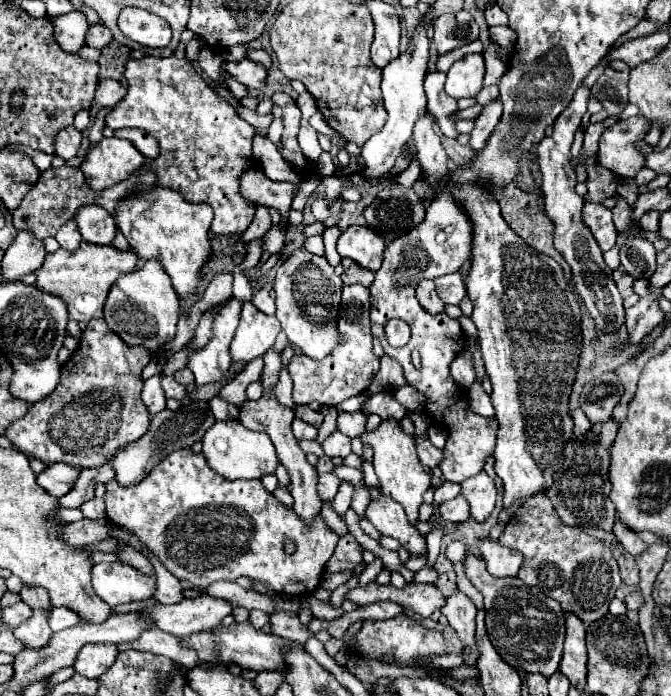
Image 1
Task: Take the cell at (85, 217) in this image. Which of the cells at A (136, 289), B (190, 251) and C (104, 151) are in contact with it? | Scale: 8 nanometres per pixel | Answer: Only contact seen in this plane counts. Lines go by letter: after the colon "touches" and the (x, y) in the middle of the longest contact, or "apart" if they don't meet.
A: apart
B: touches (115, 222)
C: apart

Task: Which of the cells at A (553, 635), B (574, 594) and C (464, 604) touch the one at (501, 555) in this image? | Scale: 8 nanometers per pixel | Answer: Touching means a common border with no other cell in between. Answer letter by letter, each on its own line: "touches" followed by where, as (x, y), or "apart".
A: touches (493, 575)
B: touches (515, 550)
C: apart

